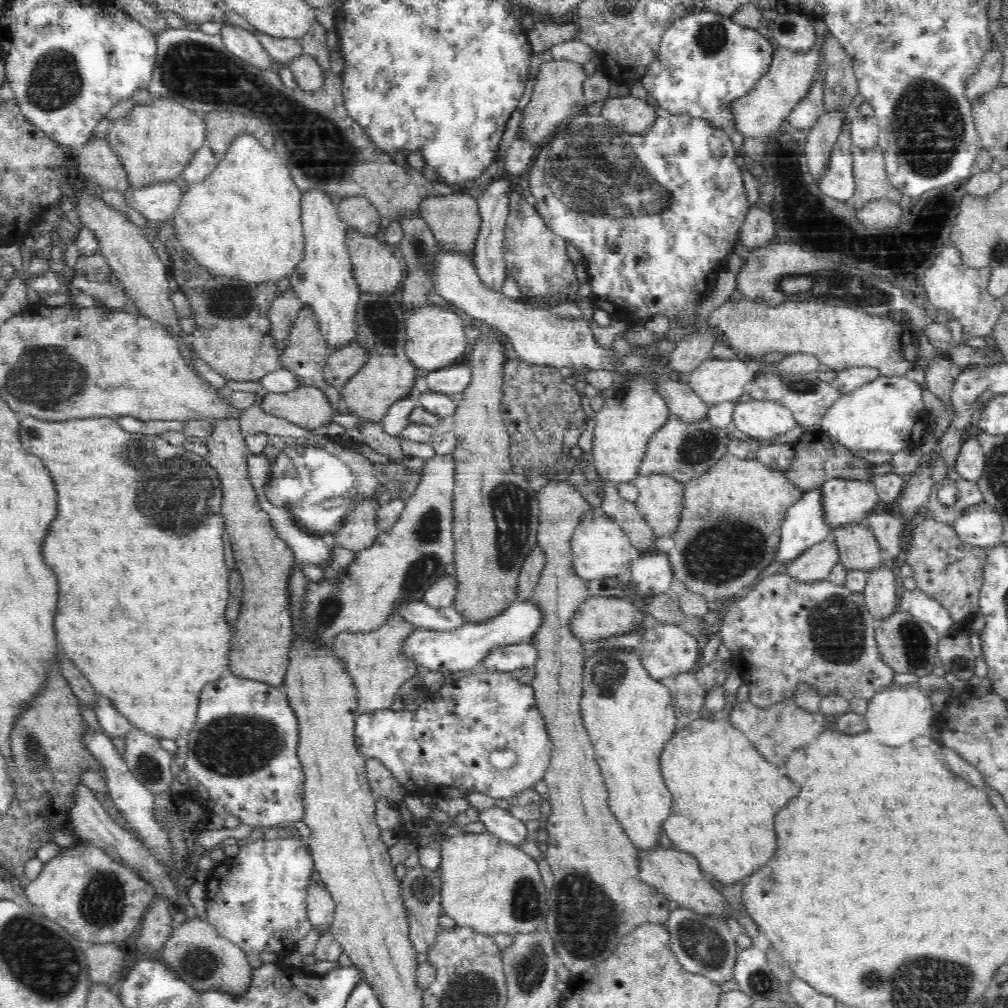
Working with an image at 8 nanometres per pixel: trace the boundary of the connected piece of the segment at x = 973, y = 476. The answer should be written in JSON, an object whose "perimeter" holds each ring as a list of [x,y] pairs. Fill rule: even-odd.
{"perimeter":[[[976,435],[963,441],[955,458],[955,470],[962,479],[976,483],[985,472],[985,456]]]}

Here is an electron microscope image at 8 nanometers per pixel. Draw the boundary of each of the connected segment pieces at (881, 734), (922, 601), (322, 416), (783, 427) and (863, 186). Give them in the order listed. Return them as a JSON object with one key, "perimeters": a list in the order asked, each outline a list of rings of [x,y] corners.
{"perimeters":[[[[918,684],[893,685],[877,692],[867,704],[866,722],[876,738],[888,746],[900,746],[932,731],[932,718],[935,715],[934,706],[929,696],[922,693]]],[[[917,588],[905,590],[900,598],[899,610],[910,613],[914,619],[922,620],[930,625],[943,638],[954,634],[954,622],[950,613],[940,605],[940,602],[927,596]]],[[[310,385],[285,393],[262,393],[258,405],[276,418],[311,431],[328,424],[337,412],[325,393]]],[[[745,397],[735,407],[731,427],[754,439],[769,440],[797,428],[792,412],[774,401]]],[[[877,147],[872,150],[853,148],[853,162],[853,205],[859,209],[868,202],[885,198],[892,187],[888,173],[885,172],[885,154]]]]}

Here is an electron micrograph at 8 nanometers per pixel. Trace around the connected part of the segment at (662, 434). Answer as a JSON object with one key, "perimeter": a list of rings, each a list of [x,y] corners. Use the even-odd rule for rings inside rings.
{"perimeter":[[[671,414],[668,422],[650,437],[638,474],[666,475],[681,483],[702,476],[707,469],[728,453],[728,442],[730,442],[728,431],[727,427],[714,427],[707,416],[701,422],[684,423],[678,416]]]}

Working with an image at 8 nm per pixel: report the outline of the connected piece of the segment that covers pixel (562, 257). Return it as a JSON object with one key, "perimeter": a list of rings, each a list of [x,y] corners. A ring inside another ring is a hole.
{"perimeter":[[[510,193],[508,199],[510,204],[503,242],[507,276],[517,282],[523,298],[538,294],[549,298],[561,293],[574,297],[580,283],[575,274],[576,266],[568,256],[564,237],[558,236],[523,196]]]}

